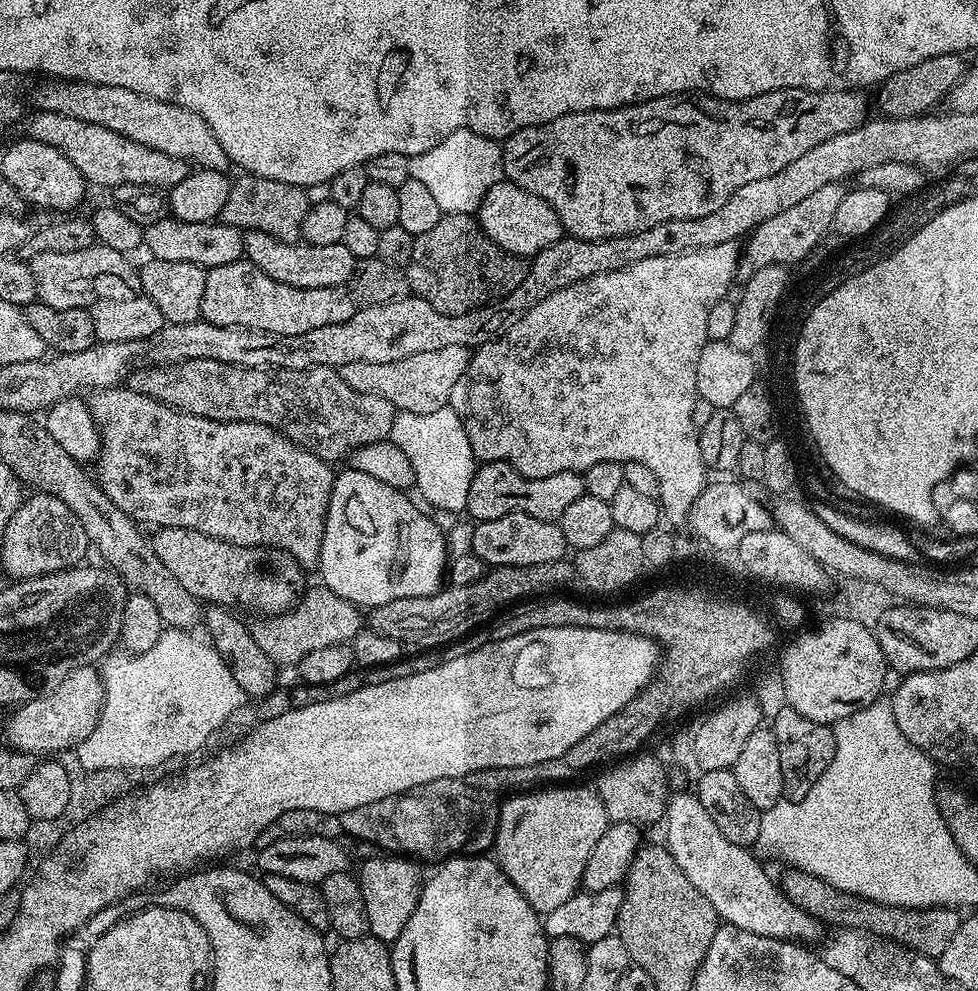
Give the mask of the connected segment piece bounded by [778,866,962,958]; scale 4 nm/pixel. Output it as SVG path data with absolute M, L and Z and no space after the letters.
M791 866L783 869L785 872L778 876L778 885L790 902L812 915L824 926L839 930L853 928L864 930L870 934L878 934L882 938L890 938L910 950L923 956L938 958L946 945L958 934L962 916L954 908L903 908L890 906L882 902L874 902L870 898L862 898L858 894L846 894L846 890L838 890L826 882L826 878L818 878L818 874L810 874L801 868Z

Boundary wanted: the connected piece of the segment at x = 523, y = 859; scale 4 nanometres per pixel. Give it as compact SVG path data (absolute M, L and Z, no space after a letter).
M548 786L545 792L528 790L523 794L509 795L501 803L500 821L496 827L496 842L494 845L494 859L503 870L506 879L530 902L530 906L537 914L547 914L562 906L570 897L581 891L584 883L586 862L598 838L609 826L609 818L602 806L600 797L591 787L568 788L572 786Z

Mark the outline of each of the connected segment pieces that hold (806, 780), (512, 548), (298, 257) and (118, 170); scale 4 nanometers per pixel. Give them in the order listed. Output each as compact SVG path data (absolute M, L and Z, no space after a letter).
M787 706L777 710L770 727L778 742L778 758L782 762L784 800L789 804L802 802L806 794L810 794L810 786L822 778L826 766L830 766L834 758L836 733L829 725L810 722L810 718L805 718L803 714L798 714L798 710Z
M515 512L502 514L502 518L481 520L473 530L471 550L475 556L482 558L485 566L534 566L538 562L554 562L565 559L569 551L566 538L559 523L530 518L530 514Z
M244 232L244 256L262 274L295 288L338 288L347 285L356 269L356 256L342 243L314 246L297 242L287 244L265 232Z
M36 110L27 117L27 124L27 139L46 142L46 146L54 146L54 150L58 150L63 156L70 158L74 166L78 166L78 170L89 185L101 184L105 190L123 184L145 184L171 190L178 182L182 182L182 178L186 178L186 174L190 171L185 161L170 154L162 154L162 150L130 142L130 138L122 138L122 134L106 130L106 126L94 126L94 122L82 122L79 118L66 118L66 114Z

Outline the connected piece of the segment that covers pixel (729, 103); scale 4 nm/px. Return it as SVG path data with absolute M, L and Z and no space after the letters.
M809 88L768 90L766 94L758 94L749 100L721 98L716 94L681 94L659 96L641 104L628 104L625 108L566 114L545 124L526 126L503 141L504 174L507 183L518 186L530 194L538 194L538 198L545 200L554 210L554 214L558 214L560 224L569 237L578 240L609 240L619 236L633 236L635 232L650 230L650 226L658 226L658 222L670 222L678 218L706 218L706 214L714 214L718 206L726 203L730 194L734 194L734 190L747 186L749 182L758 182L758 178L770 178L770 174L778 174L782 166L790 166L790 162L802 158L802 154L807 154L809 150L814 150L814 146L826 142L826 138L834 138L834 134L846 134L846 130L854 130L870 116L864 94L860 90L815 92Z

